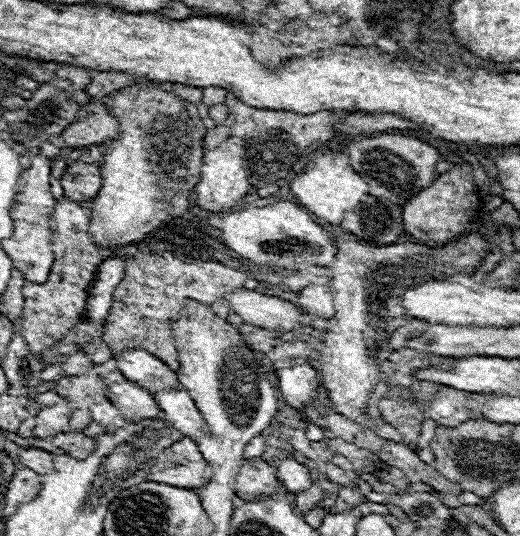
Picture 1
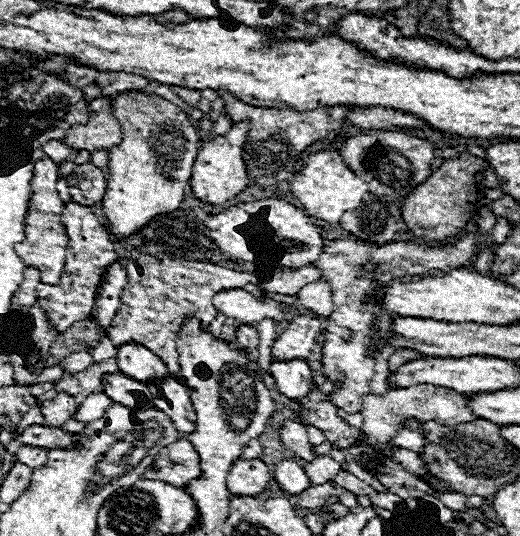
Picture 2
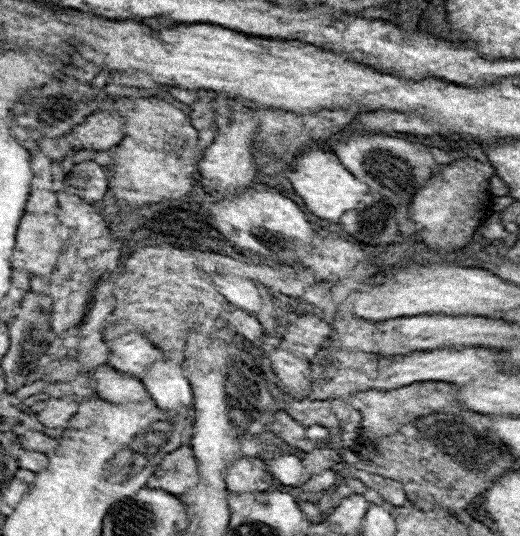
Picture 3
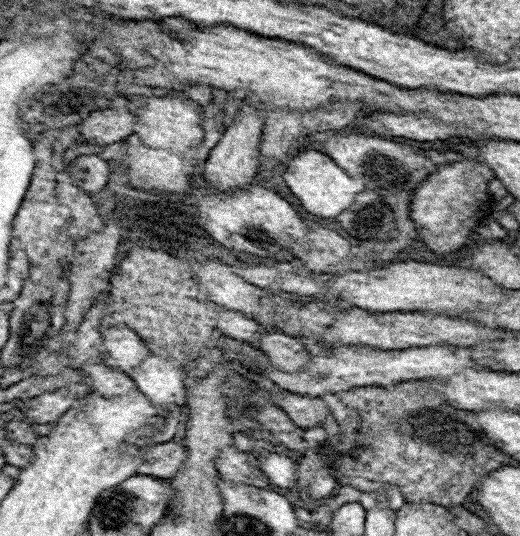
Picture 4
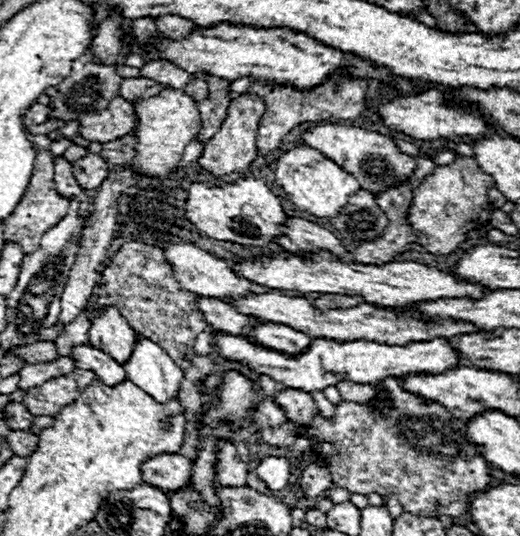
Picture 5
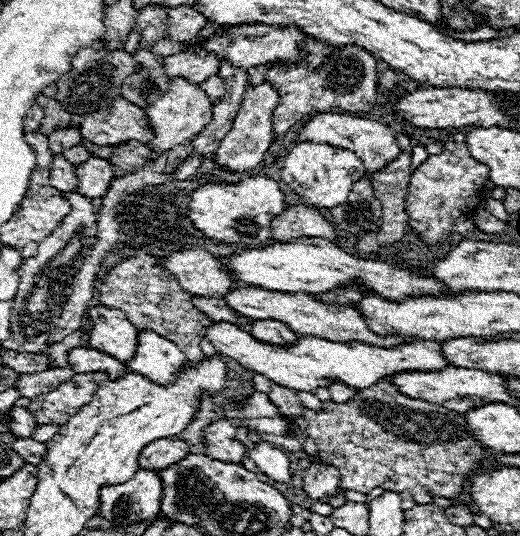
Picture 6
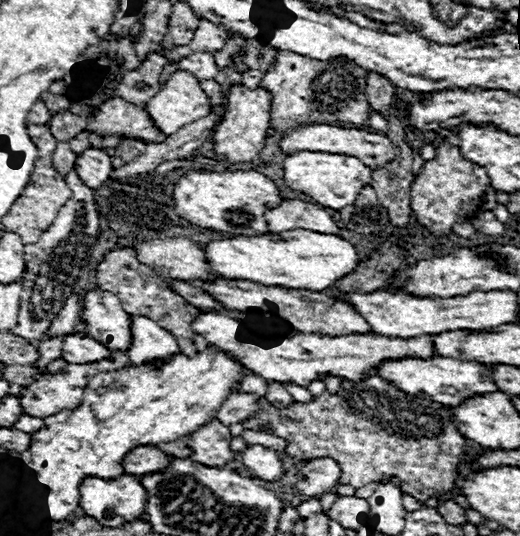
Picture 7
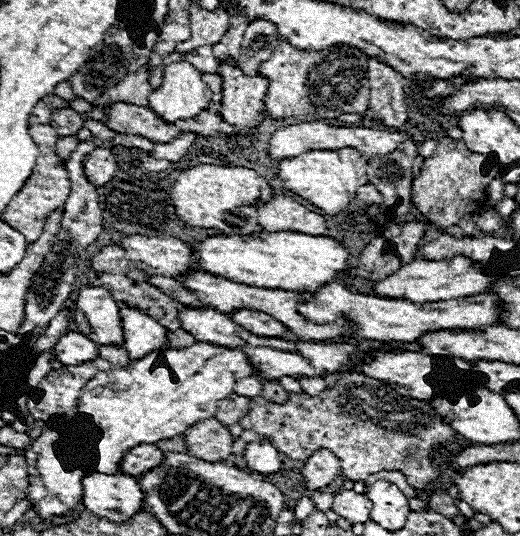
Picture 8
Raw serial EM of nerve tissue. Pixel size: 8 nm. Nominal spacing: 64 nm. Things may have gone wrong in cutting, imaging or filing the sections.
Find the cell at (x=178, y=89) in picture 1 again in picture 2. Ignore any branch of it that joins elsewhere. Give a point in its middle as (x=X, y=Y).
(x=192, y=96)

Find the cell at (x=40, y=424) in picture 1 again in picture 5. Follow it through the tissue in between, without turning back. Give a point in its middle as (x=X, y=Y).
(x=61, y=392)

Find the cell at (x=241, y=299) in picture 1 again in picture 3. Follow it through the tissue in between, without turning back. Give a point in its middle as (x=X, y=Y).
(x=239, y=291)

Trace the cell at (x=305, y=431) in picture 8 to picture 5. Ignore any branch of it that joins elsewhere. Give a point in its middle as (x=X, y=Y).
(x=427, y=461)

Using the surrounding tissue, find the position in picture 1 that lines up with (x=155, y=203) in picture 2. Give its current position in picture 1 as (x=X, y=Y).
(x=158, y=200)

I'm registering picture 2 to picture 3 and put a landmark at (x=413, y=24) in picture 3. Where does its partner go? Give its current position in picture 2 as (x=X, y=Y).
(x=414, y=19)

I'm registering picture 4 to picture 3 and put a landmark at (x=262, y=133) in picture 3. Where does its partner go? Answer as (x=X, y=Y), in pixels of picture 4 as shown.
(x=264, y=135)

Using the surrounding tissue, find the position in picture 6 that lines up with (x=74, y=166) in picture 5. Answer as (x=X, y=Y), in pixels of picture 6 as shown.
(x=73, y=173)

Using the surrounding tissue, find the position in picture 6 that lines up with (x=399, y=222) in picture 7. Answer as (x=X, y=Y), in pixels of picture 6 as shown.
(x=392, y=218)

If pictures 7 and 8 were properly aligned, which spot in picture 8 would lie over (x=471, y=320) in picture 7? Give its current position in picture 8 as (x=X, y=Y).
(x=472, y=322)

